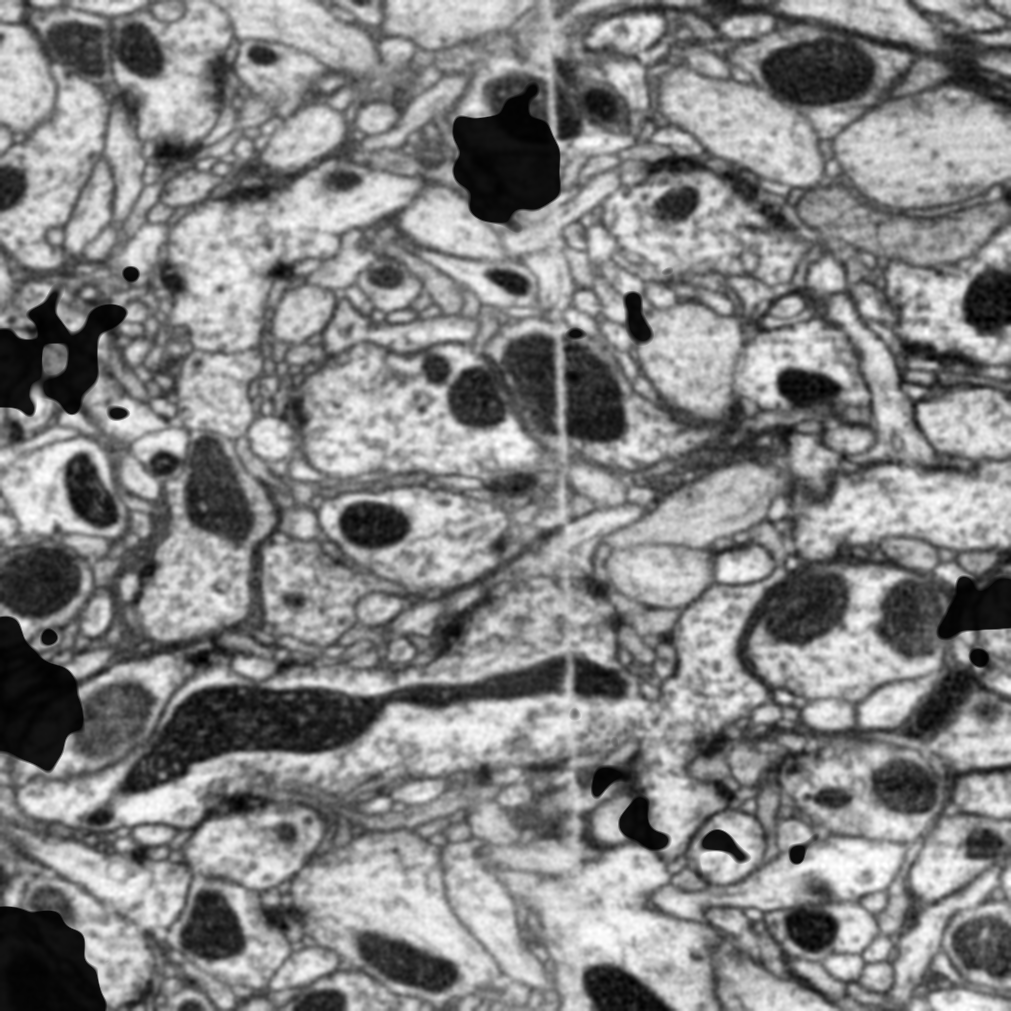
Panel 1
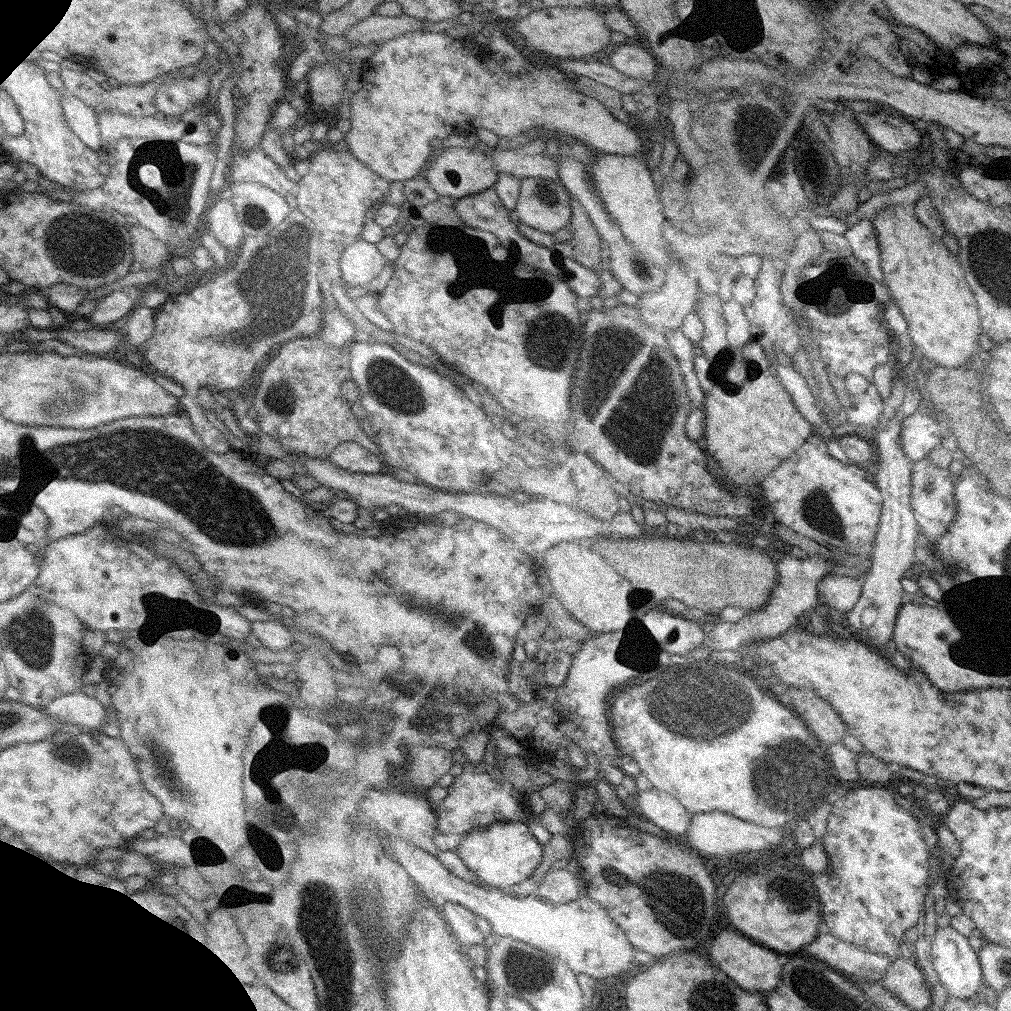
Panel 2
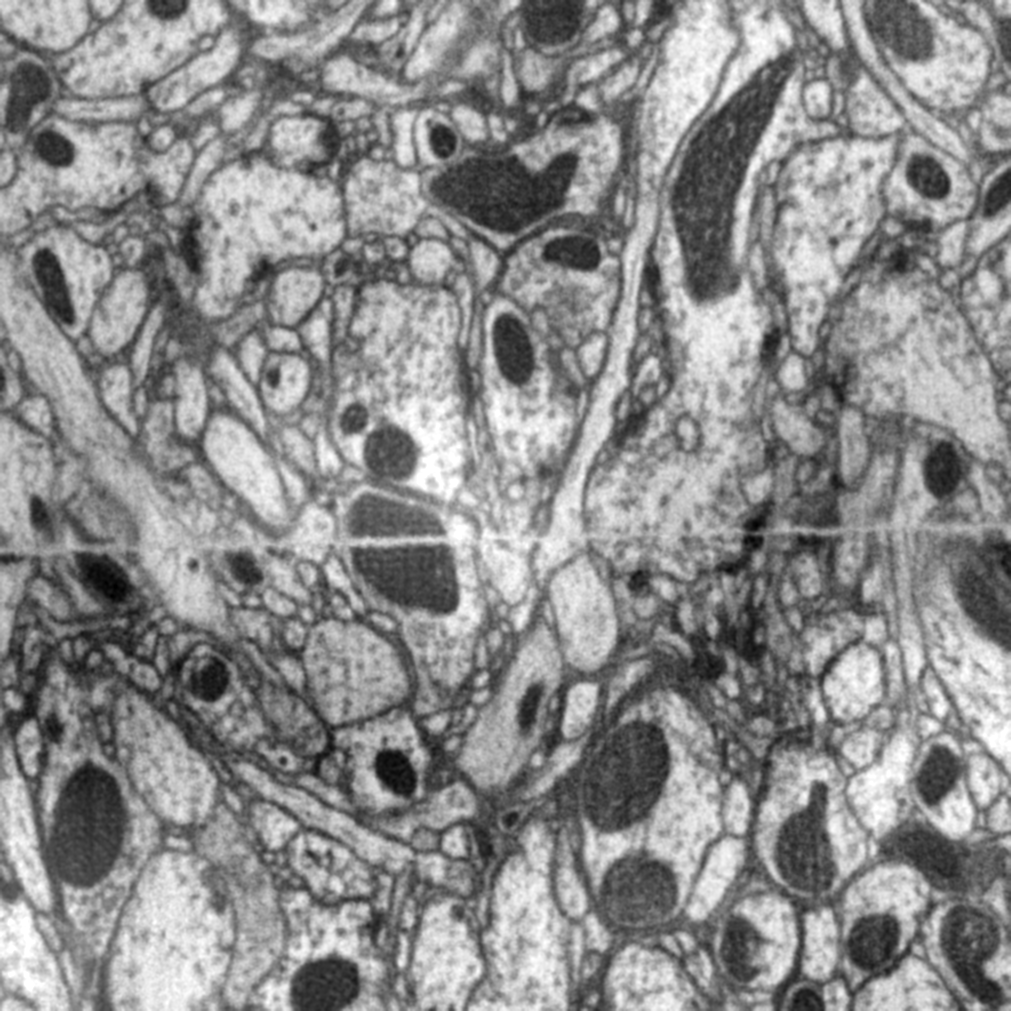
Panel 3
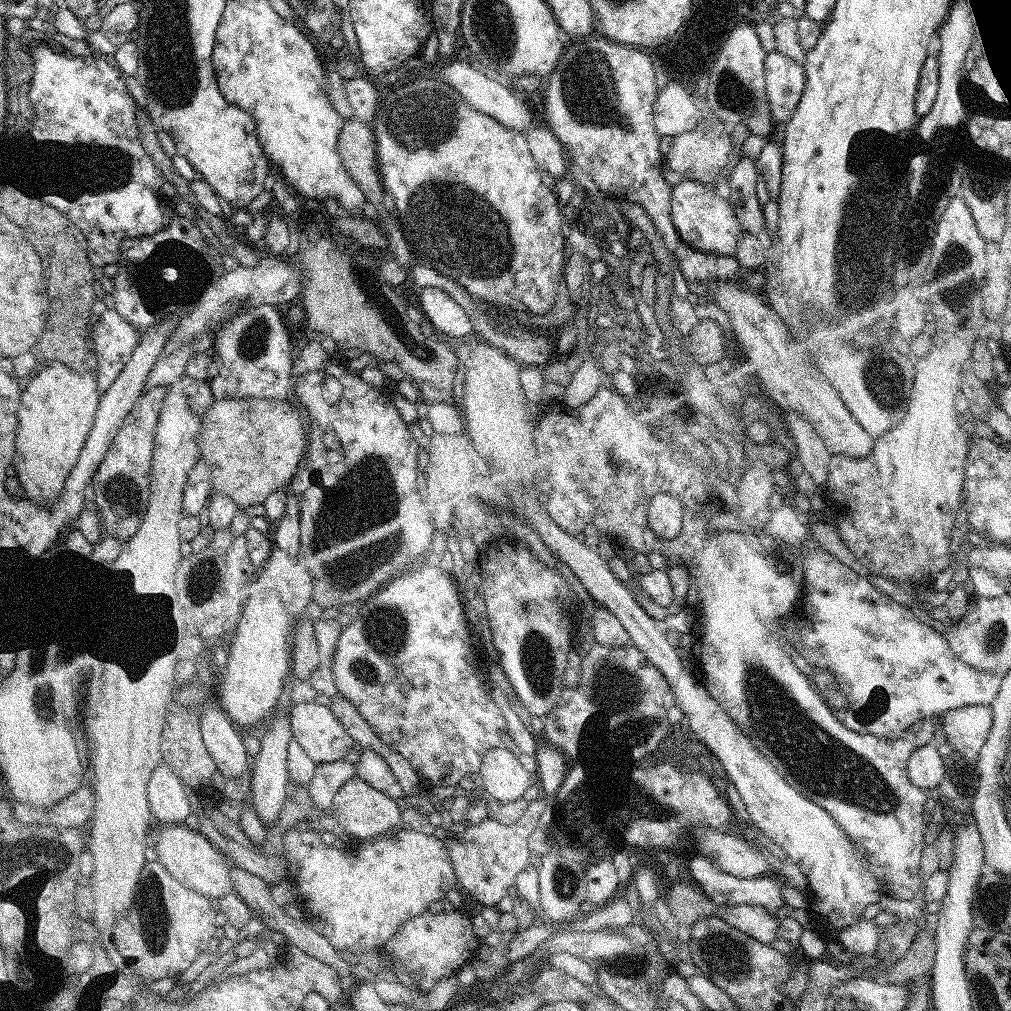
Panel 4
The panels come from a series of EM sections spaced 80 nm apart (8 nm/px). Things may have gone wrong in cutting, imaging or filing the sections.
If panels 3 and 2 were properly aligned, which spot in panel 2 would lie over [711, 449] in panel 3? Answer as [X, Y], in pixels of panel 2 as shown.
[378, 607]

